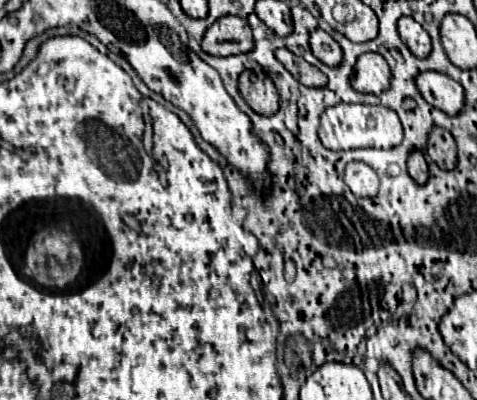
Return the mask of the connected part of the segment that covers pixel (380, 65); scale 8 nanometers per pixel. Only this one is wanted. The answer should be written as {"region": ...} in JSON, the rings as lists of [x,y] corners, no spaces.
{"region":[[[368,52],[368,54],[362,54],[356,62],[352,86],[358,92],[380,94],[380,92],[388,90],[390,78],[392,78],[392,72],[390,72],[390,66],[384,60],[384,56]]]}

